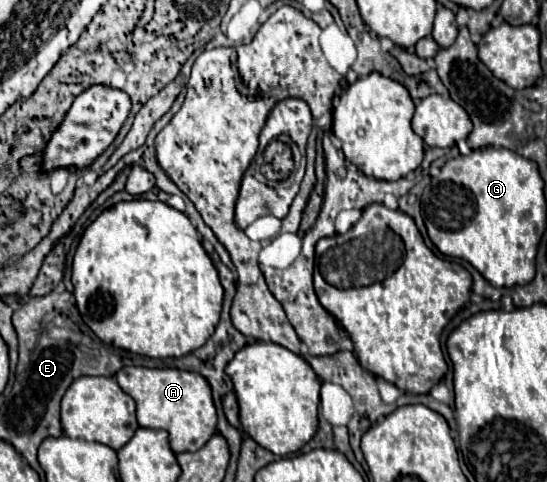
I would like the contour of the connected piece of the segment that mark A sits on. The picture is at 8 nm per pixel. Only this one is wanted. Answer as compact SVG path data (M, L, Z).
M122 367L116 381L124 393L136 401L136 417L140 427L164 429L170 435L174 453L198 451L216 433L216 407L212 389L206 379L194 371L180 369L148 369L148 367Z

